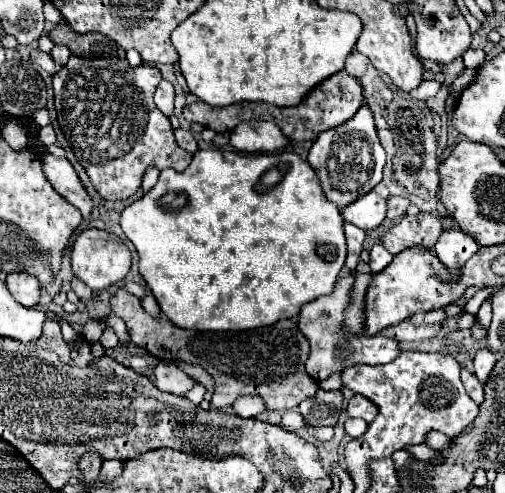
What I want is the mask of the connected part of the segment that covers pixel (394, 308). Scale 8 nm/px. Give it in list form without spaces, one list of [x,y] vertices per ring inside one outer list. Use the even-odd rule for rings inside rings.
[[[406,249],[406,253],[398,253],[394,261],[372,277],[366,293],[366,333],[376,335],[390,325],[398,325],[400,321],[416,315],[428,313],[446,307],[448,303],[456,303],[464,297],[464,289],[460,289],[452,279],[442,279],[434,271],[436,255],[428,249]]]

